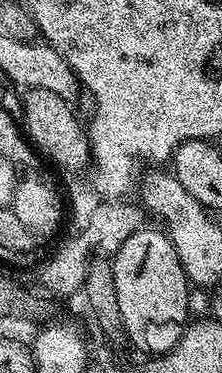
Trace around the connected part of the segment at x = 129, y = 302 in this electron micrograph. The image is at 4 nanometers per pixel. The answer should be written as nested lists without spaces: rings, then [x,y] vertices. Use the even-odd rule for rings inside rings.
[[[139,228],[137,233],[132,233],[128,239],[124,239],[117,253],[113,254],[112,264],[116,303],[120,303],[120,315],[124,319],[129,344],[143,349],[146,355],[167,353],[178,342],[179,334],[150,333],[150,329],[156,328],[157,325],[185,326],[192,291],[169,236],[162,231],[157,233],[154,229]]]

